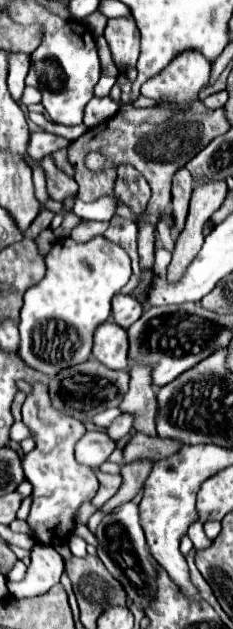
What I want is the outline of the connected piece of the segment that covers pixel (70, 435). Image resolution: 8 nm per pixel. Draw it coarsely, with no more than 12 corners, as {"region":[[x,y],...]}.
{"region":[[32,384],[22,420],[36,448],[28,524],[42,544],[70,538],[74,514],[98,492],[74,458],[86,428]]}

